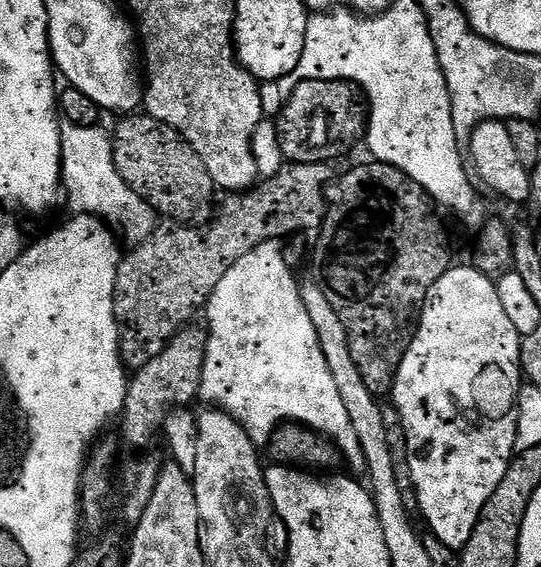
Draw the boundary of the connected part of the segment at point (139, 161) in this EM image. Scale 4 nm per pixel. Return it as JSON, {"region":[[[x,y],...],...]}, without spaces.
{"region":[[[135,113],[113,131],[115,164],[125,182],[164,220],[191,225],[211,207],[217,188],[205,161],[169,125],[146,113]]]}

